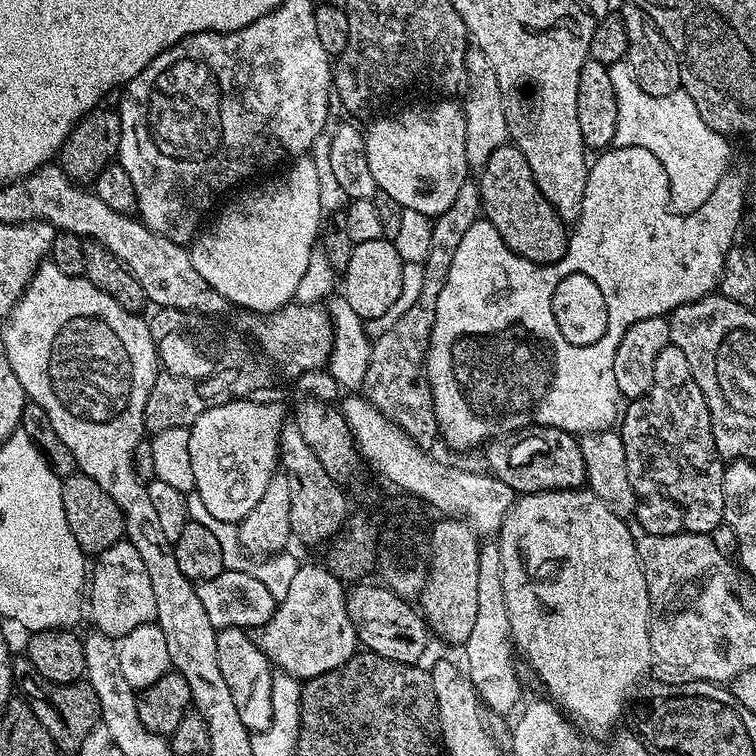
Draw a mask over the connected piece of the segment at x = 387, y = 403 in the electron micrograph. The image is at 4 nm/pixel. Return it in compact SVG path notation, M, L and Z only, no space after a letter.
M466 182L462 190L458 190L458 198L454 198L450 210L435 217L429 256L423 262L425 277L419 291L418 302L395 324L375 337L372 343L370 365L363 378L364 398L368 399L384 416L399 425L420 448L425 450L431 449L430 446L438 440L439 435L439 424L432 404L432 392L429 390L424 367L434 316L437 313L438 294L442 294L442 286L446 286L450 262L454 262L454 250L458 250L462 242L462 234L470 230L470 226L478 219L481 212L480 189L475 183Z

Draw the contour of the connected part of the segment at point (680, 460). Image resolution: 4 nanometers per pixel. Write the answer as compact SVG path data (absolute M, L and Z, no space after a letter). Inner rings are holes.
M668 343L662 354L658 354L658 359L654 361L654 382L650 390L623 409L618 431L626 450L626 474L636 495L634 520L644 527L647 535L669 536L679 532L712 534L716 527L724 524L722 482L726 464L714 446L706 398L698 382L694 382L694 374L690 374L686 354L682 354L678 346Z

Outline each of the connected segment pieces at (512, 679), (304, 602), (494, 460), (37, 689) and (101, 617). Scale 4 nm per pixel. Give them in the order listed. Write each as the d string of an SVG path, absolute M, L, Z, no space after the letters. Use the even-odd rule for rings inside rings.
M494 542L485 543L480 550L477 621L474 622L473 633L464 645L464 651L466 651L467 674L485 707L496 714L510 713L517 706L522 690L516 670L512 666L514 642L511 638L506 600L502 589L500 550L499 545Z
M320 562L301 563L298 572L302 580L304 576L304 584L292 583L270 623L251 629L250 635L283 675L303 682L345 664L356 655L358 641L348 613L346 588L340 579Z
M539 426L525 428L507 442L489 443L486 451L488 451L487 471L496 475L502 482L506 482L506 486L510 486L517 494L580 488L588 478L586 462L582 462L579 439L573 433L561 428Z
M17 655L12 662L12 683L15 691L28 703L30 710L38 714L38 722L46 726L50 738L54 738L61 753L75 754L82 742L101 723L98 694L86 682L52 684L50 678L42 678L28 661L27 655Z
M123 538L95 557L96 569L90 572L90 616L99 631L107 636L119 638L130 634L143 624L156 619L154 590L150 586L150 574L142 562L138 550Z

